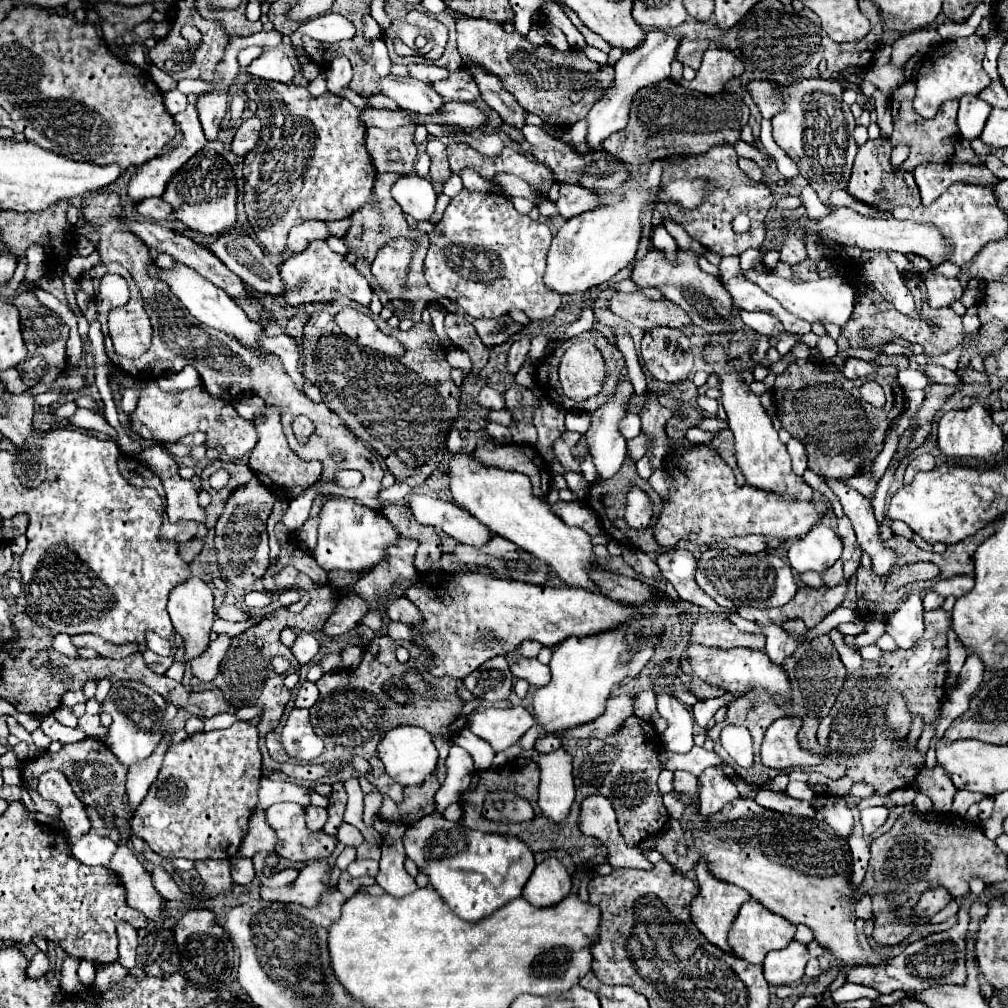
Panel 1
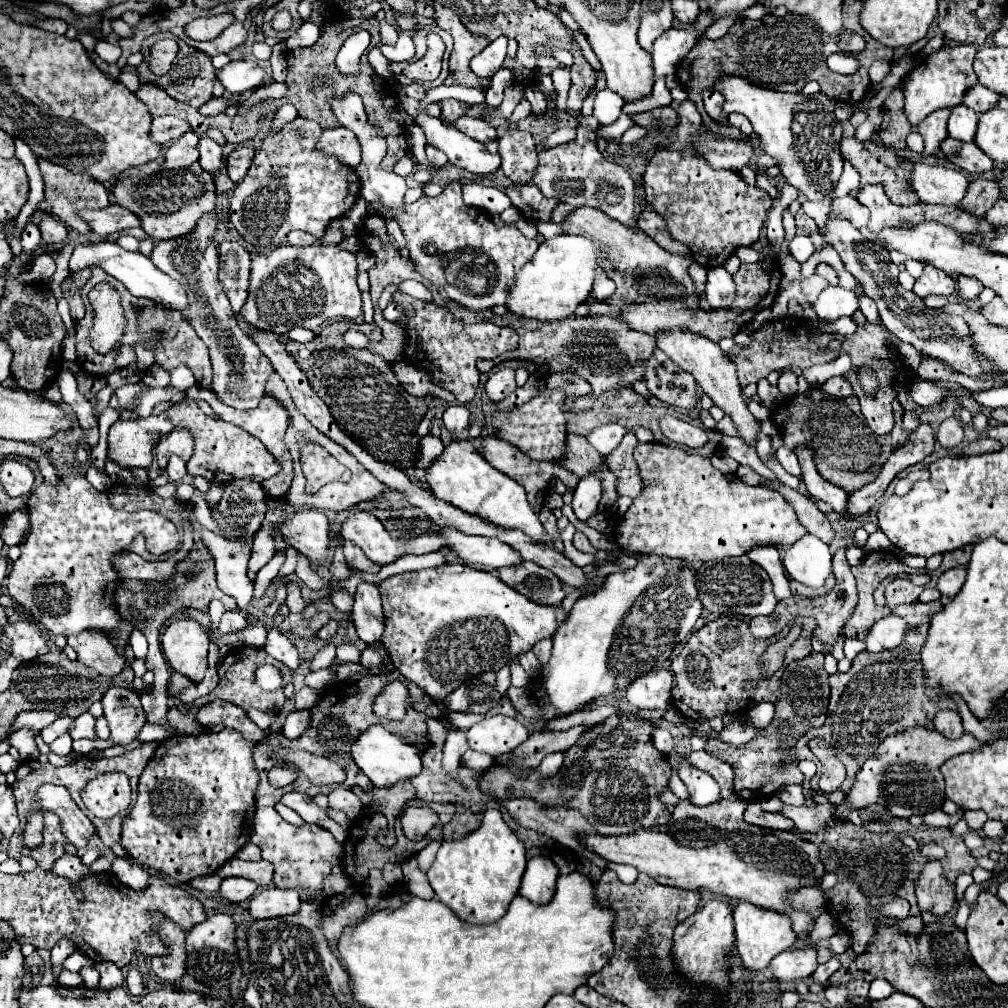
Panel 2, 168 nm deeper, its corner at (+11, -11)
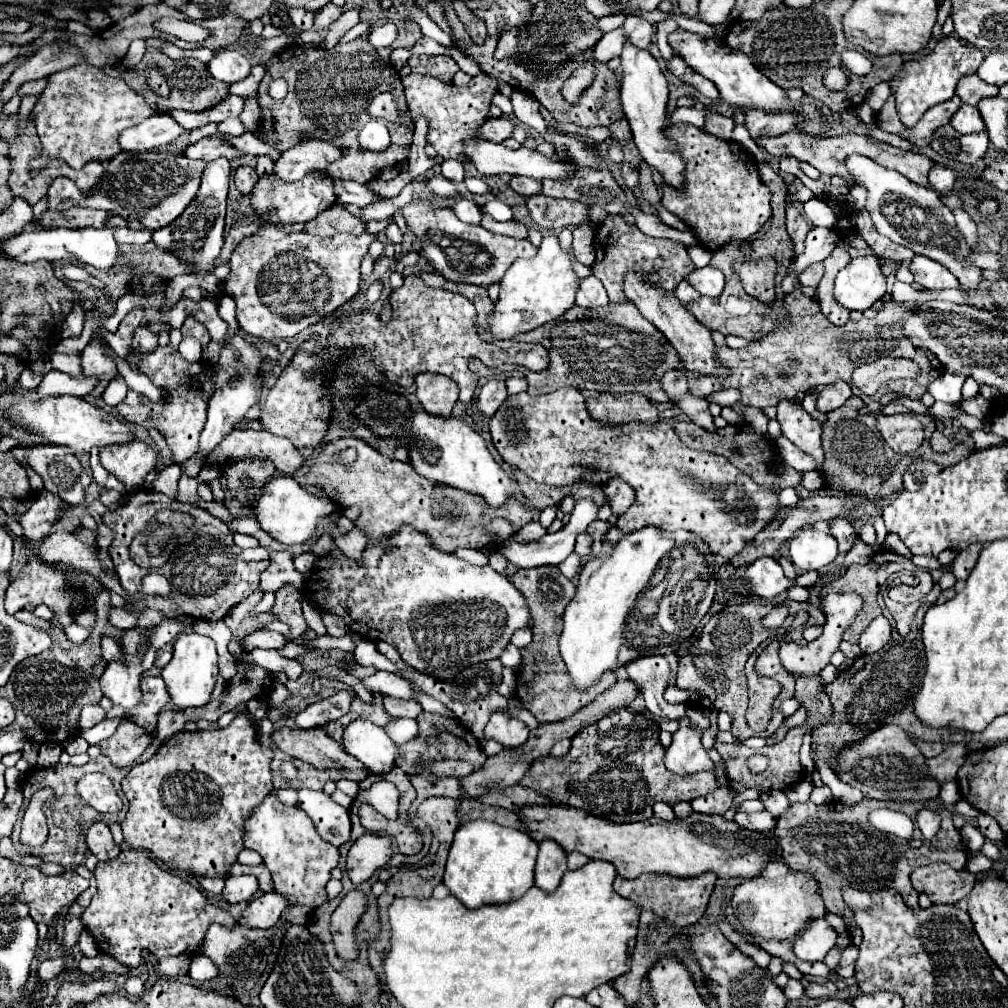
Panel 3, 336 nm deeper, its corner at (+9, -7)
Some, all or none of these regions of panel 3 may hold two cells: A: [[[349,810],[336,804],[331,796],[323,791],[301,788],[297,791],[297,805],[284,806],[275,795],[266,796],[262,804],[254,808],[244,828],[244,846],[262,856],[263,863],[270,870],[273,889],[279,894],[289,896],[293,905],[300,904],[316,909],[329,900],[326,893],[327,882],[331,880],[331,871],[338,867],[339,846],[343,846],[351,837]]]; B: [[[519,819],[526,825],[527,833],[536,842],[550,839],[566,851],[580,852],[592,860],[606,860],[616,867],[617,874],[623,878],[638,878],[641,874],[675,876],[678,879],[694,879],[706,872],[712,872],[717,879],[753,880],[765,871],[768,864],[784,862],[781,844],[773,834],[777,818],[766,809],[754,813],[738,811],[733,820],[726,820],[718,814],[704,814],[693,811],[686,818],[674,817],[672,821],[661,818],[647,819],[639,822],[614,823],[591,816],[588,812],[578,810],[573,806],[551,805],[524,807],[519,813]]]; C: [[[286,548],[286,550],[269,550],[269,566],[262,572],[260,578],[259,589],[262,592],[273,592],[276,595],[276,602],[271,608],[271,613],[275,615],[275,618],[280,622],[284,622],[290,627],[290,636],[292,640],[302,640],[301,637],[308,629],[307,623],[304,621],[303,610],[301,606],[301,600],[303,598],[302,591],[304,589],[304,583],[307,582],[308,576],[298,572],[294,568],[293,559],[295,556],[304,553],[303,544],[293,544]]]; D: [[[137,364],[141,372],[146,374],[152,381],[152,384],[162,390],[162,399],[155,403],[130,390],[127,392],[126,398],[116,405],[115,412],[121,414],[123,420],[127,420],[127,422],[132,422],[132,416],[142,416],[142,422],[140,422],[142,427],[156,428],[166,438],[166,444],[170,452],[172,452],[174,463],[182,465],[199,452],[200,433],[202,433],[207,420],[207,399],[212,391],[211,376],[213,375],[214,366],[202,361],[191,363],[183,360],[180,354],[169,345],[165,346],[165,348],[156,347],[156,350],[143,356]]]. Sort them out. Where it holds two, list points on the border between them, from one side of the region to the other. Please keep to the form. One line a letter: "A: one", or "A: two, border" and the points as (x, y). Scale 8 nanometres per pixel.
A: two, border (296, 805), (313, 821), (317, 832), (324, 839), (338, 847)
B: two, border (733, 821), (742, 827), (772, 834)
C: two, border (301, 592), (291, 583), (285, 583), (275, 593)
D: one

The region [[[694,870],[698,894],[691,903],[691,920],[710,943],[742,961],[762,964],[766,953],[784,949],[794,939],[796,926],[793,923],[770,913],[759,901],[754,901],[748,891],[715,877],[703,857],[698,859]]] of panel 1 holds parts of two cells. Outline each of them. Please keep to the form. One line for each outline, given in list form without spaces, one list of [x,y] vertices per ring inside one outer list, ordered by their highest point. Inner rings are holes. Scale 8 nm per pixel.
[[[700,857],[694,867],[697,876],[698,894],[691,903],[690,915],[691,920],[697,926],[697,929],[705,936],[710,943],[716,945],[722,951],[732,953],[728,943],[728,932],[731,928],[732,921],[738,915],[738,911],[743,904],[751,900],[752,897],[748,891],[744,891],[737,885],[726,883],[715,877],[709,869],[707,860]]]
[[[751,899],[742,905],[735,920],[732,921],[728,932],[728,943],[735,957],[740,957],[747,963],[762,964],[766,953],[771,950],[784,949],[794,939],[795,927],[783,917],[770,913],[759,901]]]

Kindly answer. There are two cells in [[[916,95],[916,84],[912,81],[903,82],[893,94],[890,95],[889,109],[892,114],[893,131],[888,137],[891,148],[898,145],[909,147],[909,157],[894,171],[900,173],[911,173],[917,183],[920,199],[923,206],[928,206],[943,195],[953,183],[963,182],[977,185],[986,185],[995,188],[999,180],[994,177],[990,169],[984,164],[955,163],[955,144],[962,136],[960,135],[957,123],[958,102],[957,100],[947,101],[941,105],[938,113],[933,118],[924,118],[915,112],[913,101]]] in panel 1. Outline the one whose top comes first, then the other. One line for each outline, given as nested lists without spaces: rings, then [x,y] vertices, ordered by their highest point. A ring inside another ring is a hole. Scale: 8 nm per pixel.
[[[912,81],[903,82],[893,94],[890,95],[889,109],[892,114],[893,131],[888,137],[891,148],[898,145],[909,147],[909,157],[894,171],[900,173],[913,173],[919,165],[923,164],[950,164],[954,162],[955,144],[962,136],[960,135],[957,123],[958,102],[957,100],[947,101],[941,105],[938,113],[933,118],[924,118],[915,112],[913,101],[916,95],[916,84]]]
[[[955,163],[923,164],[912,173],[917,183],[923,206],[928,206],[943,195],[953,183],[963,182],[995,188],[999,180],[984,164]]]

